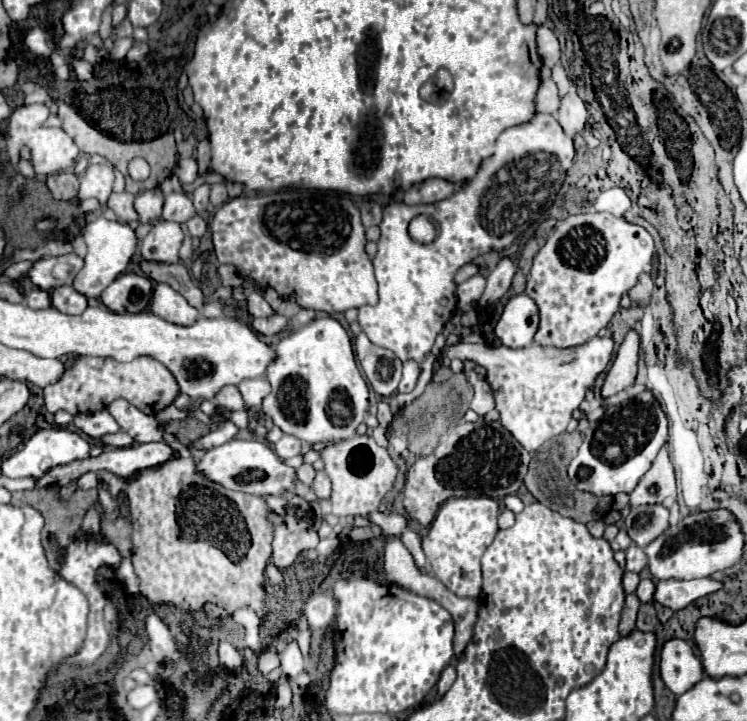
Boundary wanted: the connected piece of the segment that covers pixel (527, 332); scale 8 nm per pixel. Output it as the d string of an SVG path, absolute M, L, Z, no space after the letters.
M518 294L518 296L512 296L502 312L502 318L498 320L494 332L496 336L502 340L504 346L508 348L524 348L524 346L530 346L532 344L532 338L534 338L534 330L538 330L538 306L534 304L534 300L526 294Z

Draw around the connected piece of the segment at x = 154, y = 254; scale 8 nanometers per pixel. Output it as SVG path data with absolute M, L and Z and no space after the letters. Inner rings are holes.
M160 220L160 224L156 224L148 232L148 236L140 242L140 256L142 260L148 260L148 262L176 264L180 262L178 248L182 244L182 238L184 238L184 232L180 224Z

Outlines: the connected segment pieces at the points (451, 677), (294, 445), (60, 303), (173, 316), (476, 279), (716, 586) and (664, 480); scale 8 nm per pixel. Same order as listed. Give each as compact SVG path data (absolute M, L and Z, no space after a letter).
M450 664L450 666L446 666L446 670L444 670L442 676L440 676L440 682L438 682L438 694L440 694L440 696L446 694L446 690L454 684L454 680L456 680L456 666Z
M284 434L284 436L274 444L274 452L276 452L282 460L292 458L292 456L296 456L296 454L302 452L302 440L296 438L296 436L292 436L292 434Z
M60 286L52 292L52 306L64 314L82 314L88 306L88 298L74 286Z
M166 284L154 286L150 310L160 318L166 318L168 322L182 326L188 326L190 322L194 322L194 318L200 316L200 312L194 306L190 306L182 294L178 294L174 288Z
M476 274L472 278L468 278L466 282L458 284L456 288L456 298L458 298L458 306L466 308L478 302L478 298L482 296L482 290L486 288L486 278L482 274Z
M696 578L696 580L664 580L656 584L654 600L662 606L676 610L686 608L690 602L718 592L724 584L714 578Z
M664 446L650 470L640 478L638 486L630 492L630 506L642 506L642 504L660 504L666 496L676 494L676 478L674 478L674 466L668 456L668 446Z

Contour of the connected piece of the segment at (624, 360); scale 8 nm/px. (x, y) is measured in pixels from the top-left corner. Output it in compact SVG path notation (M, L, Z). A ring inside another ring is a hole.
M630 330L618 348L612 368L606 374L606 380L600 392L602 398L610 398L616 392L634 384L636 372L638 372L638 354L640 354L640 336L636 330Z

